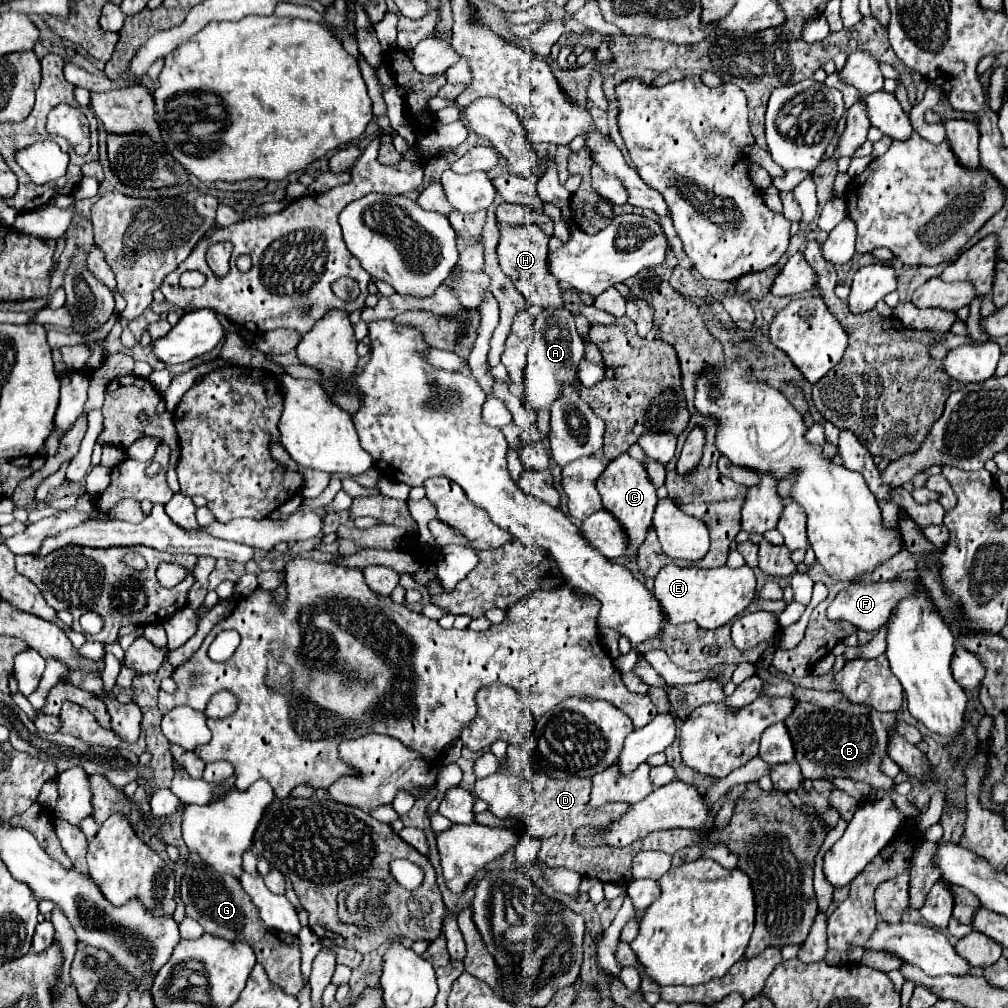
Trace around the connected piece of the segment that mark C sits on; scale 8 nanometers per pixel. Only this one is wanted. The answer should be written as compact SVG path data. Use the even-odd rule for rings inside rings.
M621 454L619 458L611 460L609 466L605 468L605 472L599 476L597 490L601 494L603 508L607 512L611 512L619 520L619 524L625 528L625 534L627 534L627 540L629 540L627 550L631 554L635 554L639 544L643 544L647 530L651 528L651 518L653 518L655 506L659 502L657 490L649 482L645 466L639 460L633 460L629 454Z

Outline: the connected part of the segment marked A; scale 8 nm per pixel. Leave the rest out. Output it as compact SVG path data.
M565 308L543 310L533 324L533 340L525 366L525 406L531 410L549 408L561 394L563 384L577 384L577 364L583 358L583 340L575 330L573 314Z

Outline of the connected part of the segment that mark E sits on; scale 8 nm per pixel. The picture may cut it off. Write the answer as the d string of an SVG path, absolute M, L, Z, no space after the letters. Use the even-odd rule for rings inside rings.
M667 564L655 576L653 596L659 600L661 610L665 614L665 622L679 626L685 622L697 622L701 628L715 630L727 622L731 622L737 614L741 614L755 596L755 576L749 566L741 568L679 568L675 564Z

